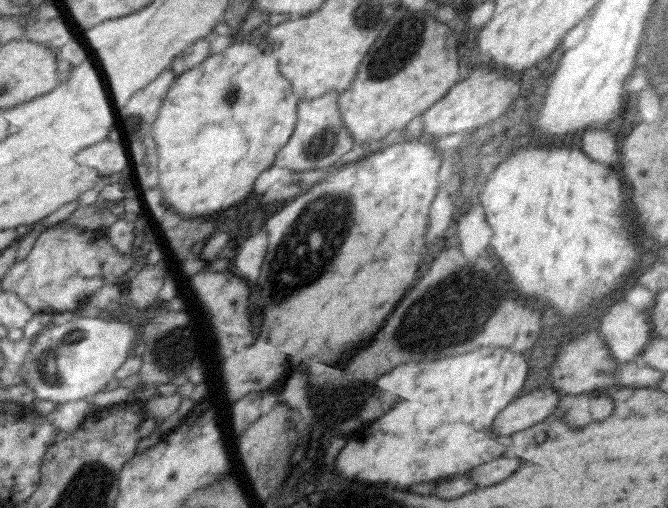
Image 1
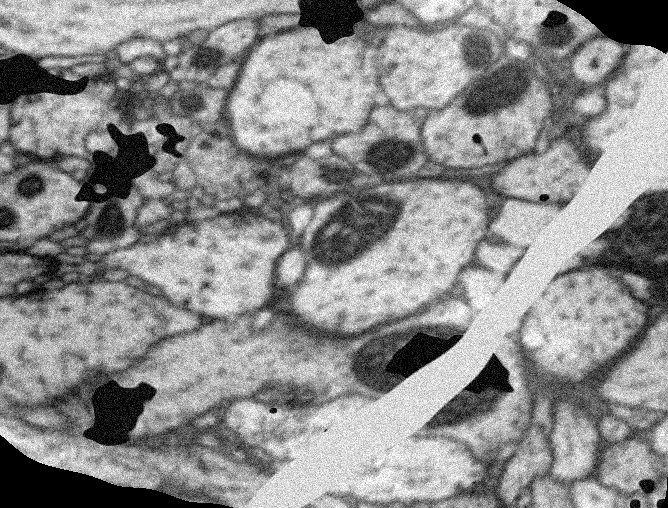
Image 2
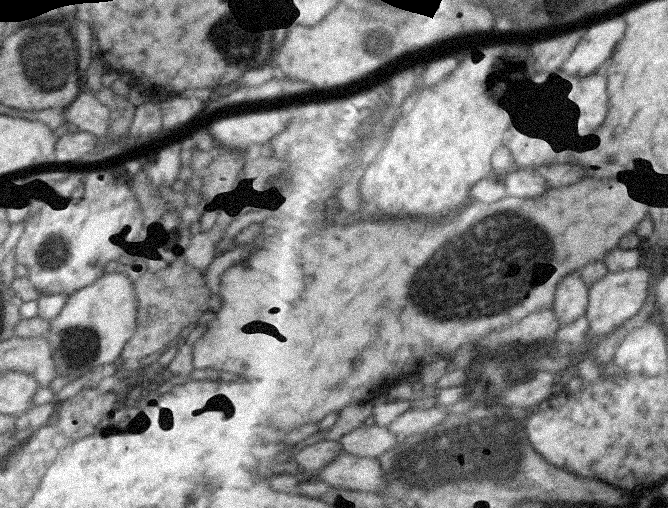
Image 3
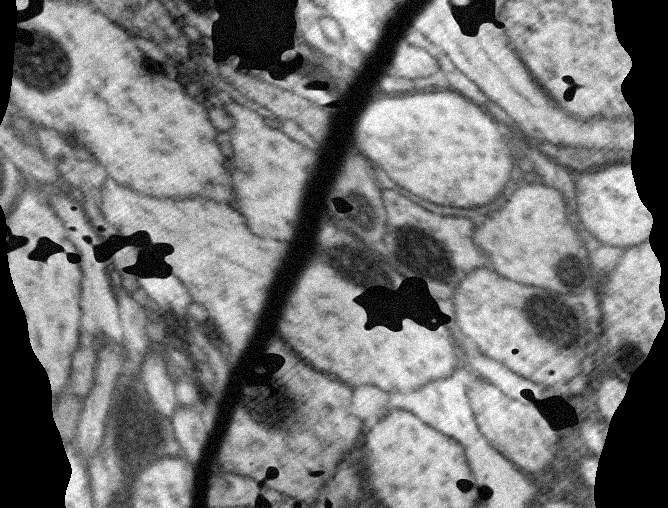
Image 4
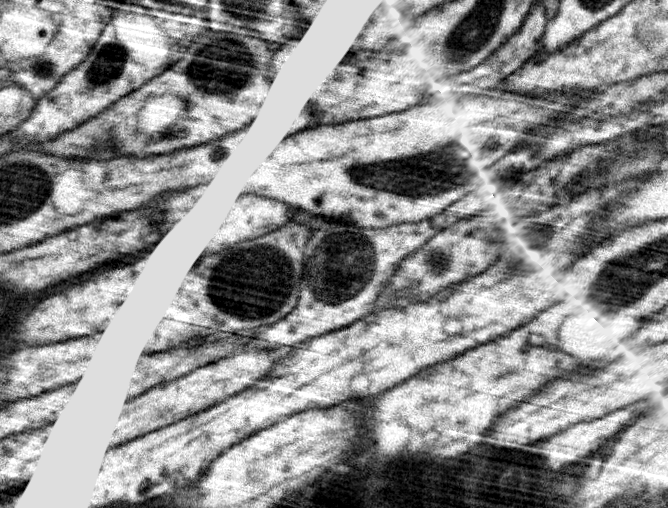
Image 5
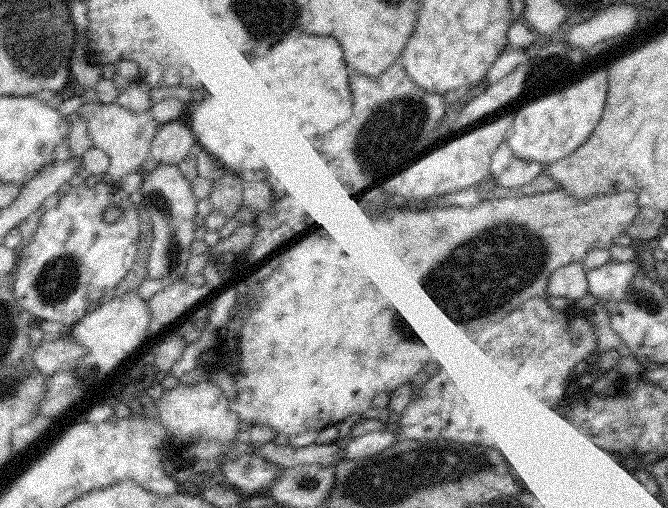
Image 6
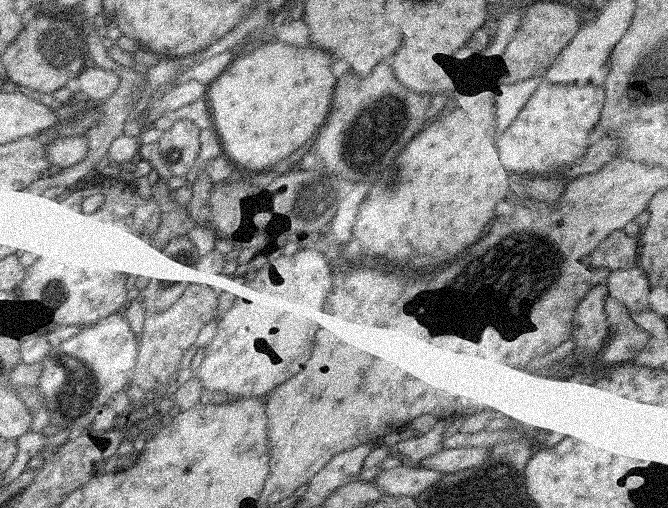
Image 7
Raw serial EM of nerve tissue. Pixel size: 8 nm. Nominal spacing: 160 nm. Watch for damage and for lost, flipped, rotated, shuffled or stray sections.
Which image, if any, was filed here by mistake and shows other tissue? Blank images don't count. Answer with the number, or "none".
5

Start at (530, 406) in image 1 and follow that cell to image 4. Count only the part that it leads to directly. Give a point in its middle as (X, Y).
(188, 430)

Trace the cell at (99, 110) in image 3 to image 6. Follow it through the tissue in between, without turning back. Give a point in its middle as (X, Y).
(127, 137)

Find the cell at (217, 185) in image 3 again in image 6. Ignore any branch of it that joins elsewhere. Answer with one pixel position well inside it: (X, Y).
(225, 194)

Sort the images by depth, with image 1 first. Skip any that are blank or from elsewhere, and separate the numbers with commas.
1, 2, 4, 7, 3, 6

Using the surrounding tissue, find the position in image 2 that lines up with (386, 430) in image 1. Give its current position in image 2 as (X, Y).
(295, 408)

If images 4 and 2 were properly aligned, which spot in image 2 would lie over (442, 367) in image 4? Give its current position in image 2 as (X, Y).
(489, 199)

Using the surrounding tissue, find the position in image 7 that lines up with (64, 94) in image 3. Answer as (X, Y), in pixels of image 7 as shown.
(76, 67)

